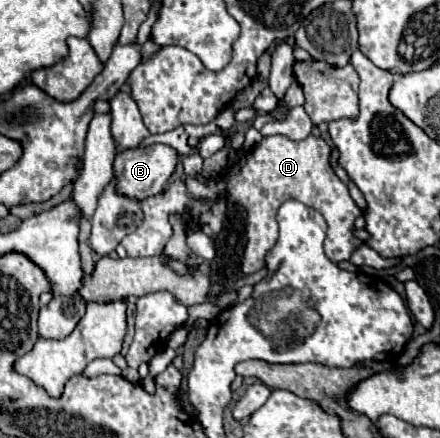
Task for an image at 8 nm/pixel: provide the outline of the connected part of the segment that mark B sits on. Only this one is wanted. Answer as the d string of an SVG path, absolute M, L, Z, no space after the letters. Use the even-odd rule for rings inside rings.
M148 145L148 147L138 147L138 149L122 149L116 153L116 159L114 159L116 193L126 195L136 201L158 195L166 189L174 167L176 167L176 151L168 145Z

